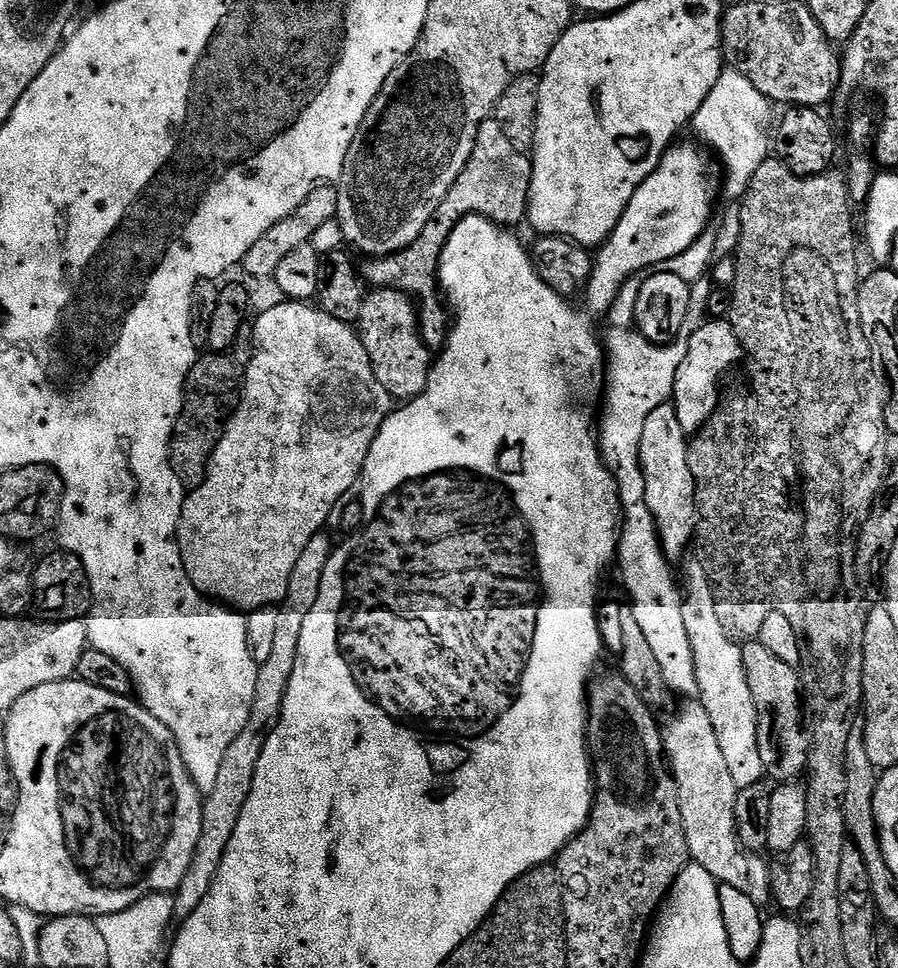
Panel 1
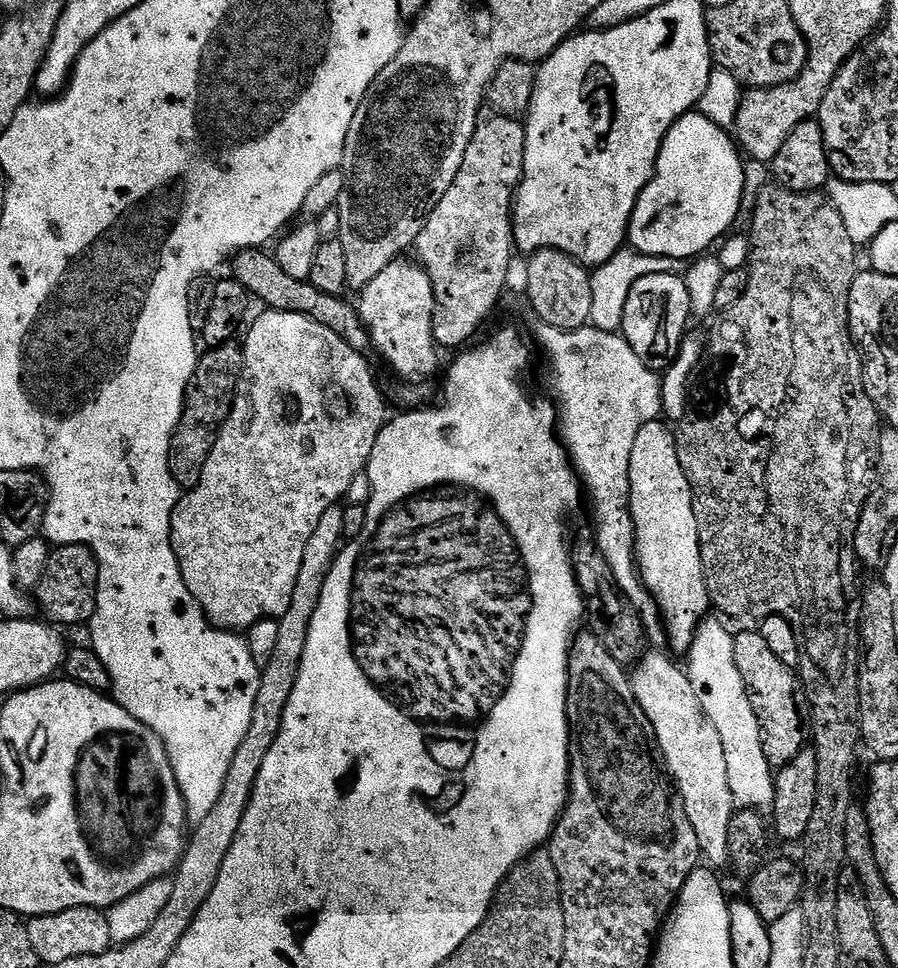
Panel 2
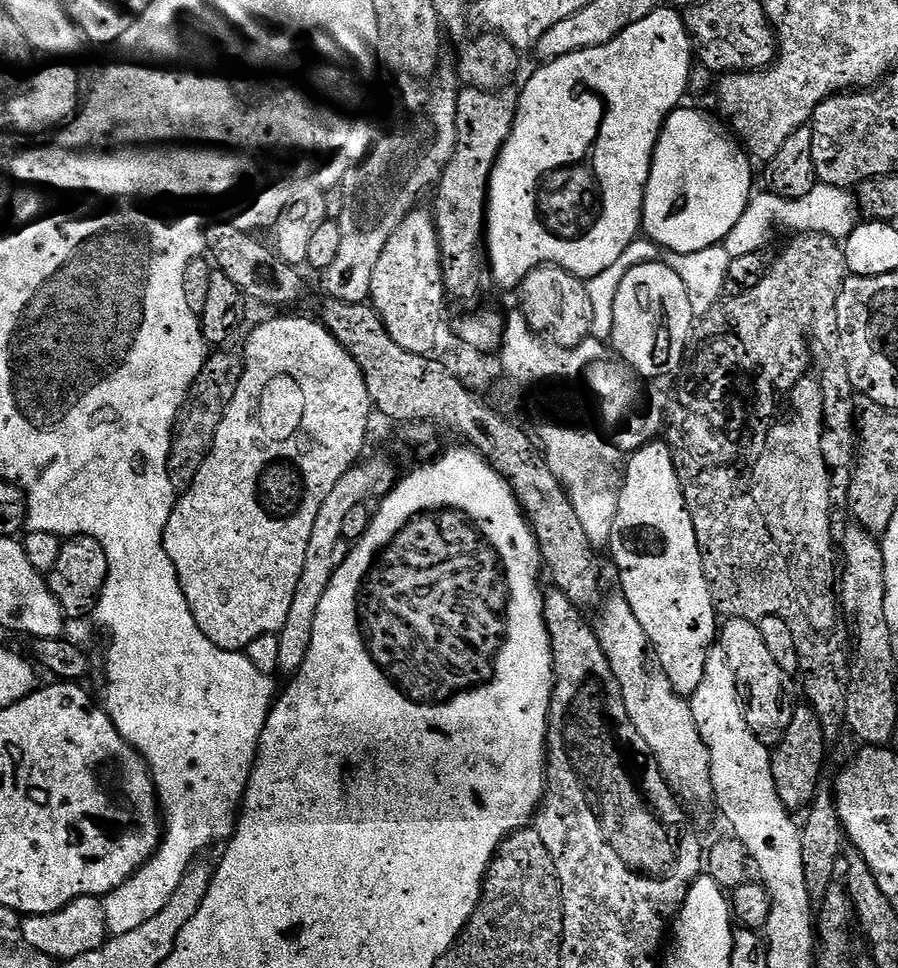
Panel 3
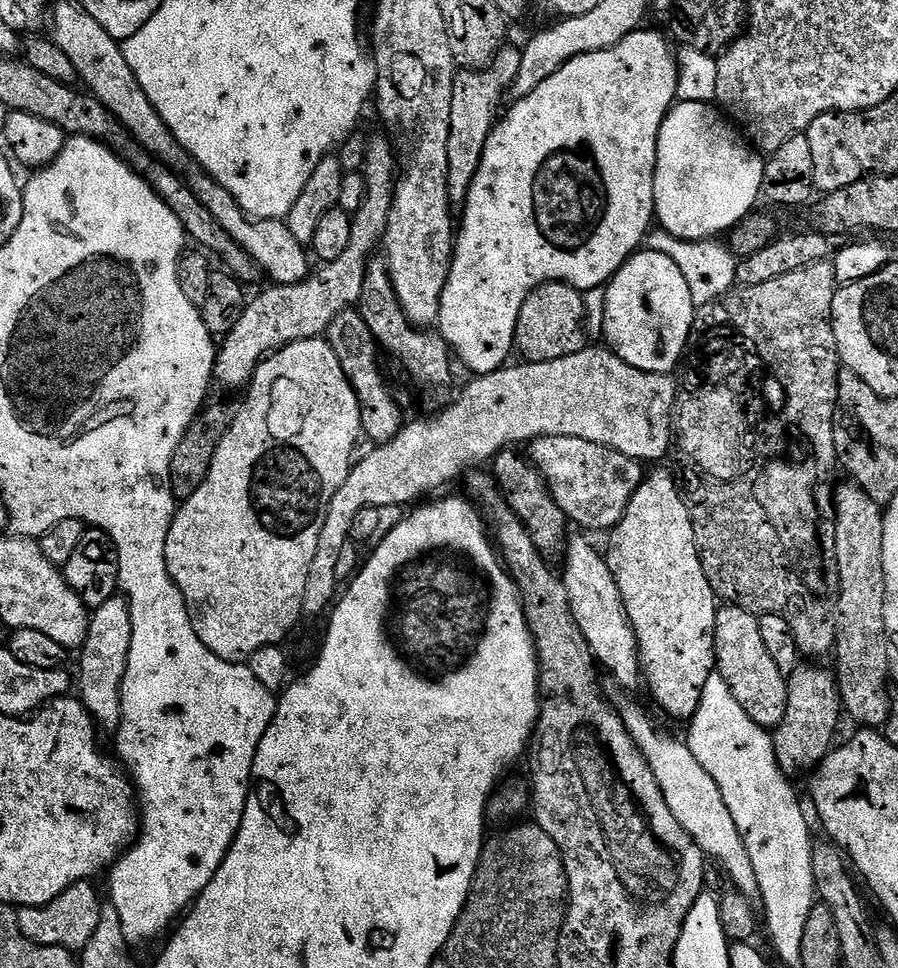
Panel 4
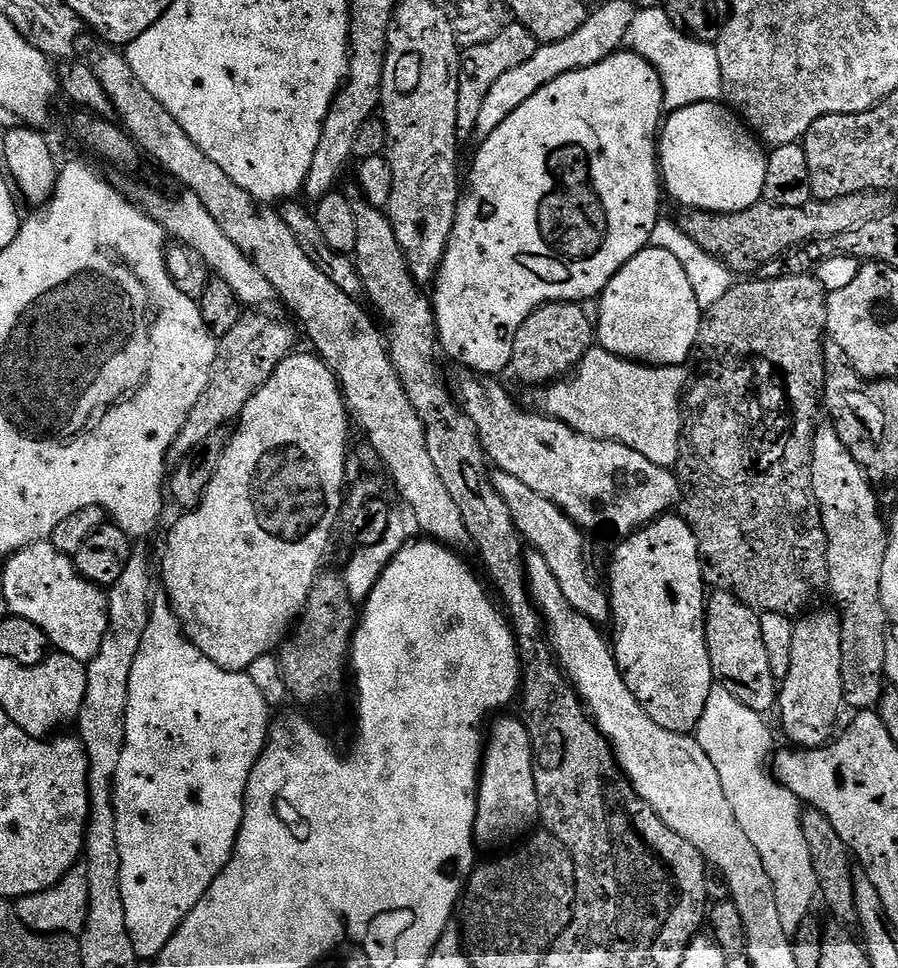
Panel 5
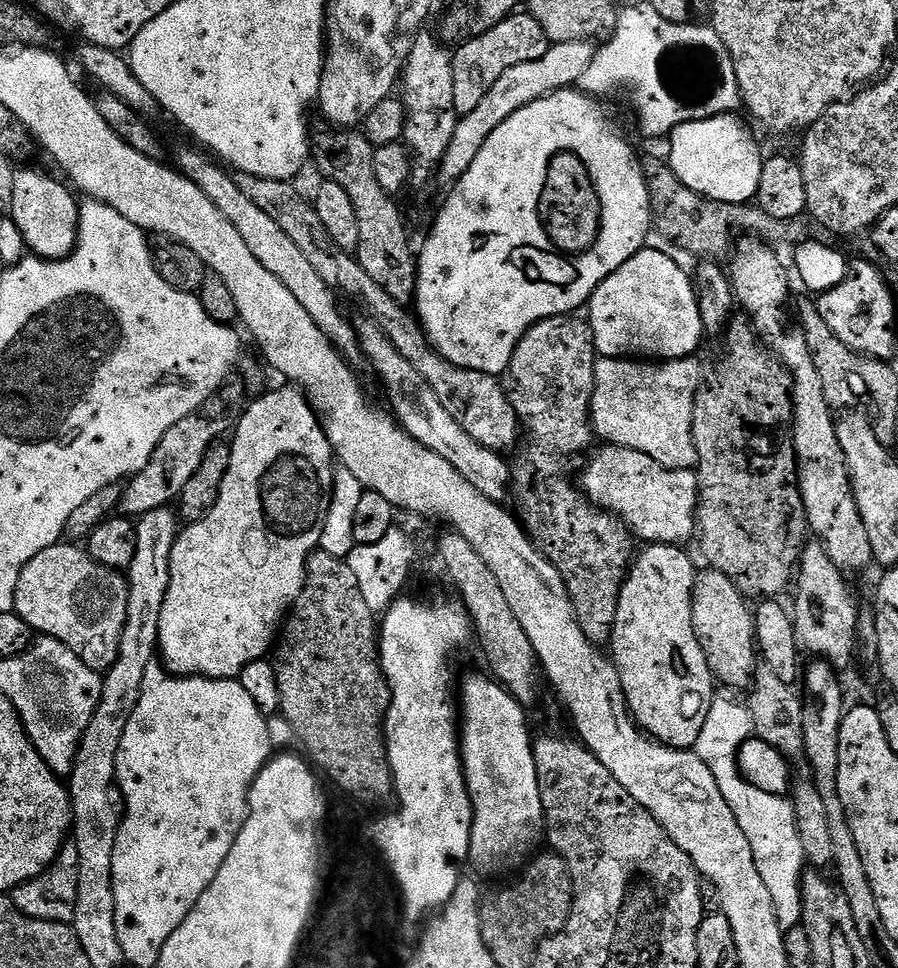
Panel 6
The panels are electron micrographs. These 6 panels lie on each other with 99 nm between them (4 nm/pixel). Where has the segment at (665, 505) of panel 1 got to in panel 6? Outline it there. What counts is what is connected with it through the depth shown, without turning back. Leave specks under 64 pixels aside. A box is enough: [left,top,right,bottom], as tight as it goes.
[610,544,714,750]

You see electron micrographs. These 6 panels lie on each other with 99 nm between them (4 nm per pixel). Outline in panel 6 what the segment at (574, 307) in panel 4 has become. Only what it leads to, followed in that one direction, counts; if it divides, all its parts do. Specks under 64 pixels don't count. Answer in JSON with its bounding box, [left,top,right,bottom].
[510,315,634,646]

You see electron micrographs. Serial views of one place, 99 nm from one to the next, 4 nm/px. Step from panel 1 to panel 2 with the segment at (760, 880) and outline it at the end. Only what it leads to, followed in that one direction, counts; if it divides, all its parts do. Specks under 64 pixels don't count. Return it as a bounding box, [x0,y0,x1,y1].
[630,650,734,866]

